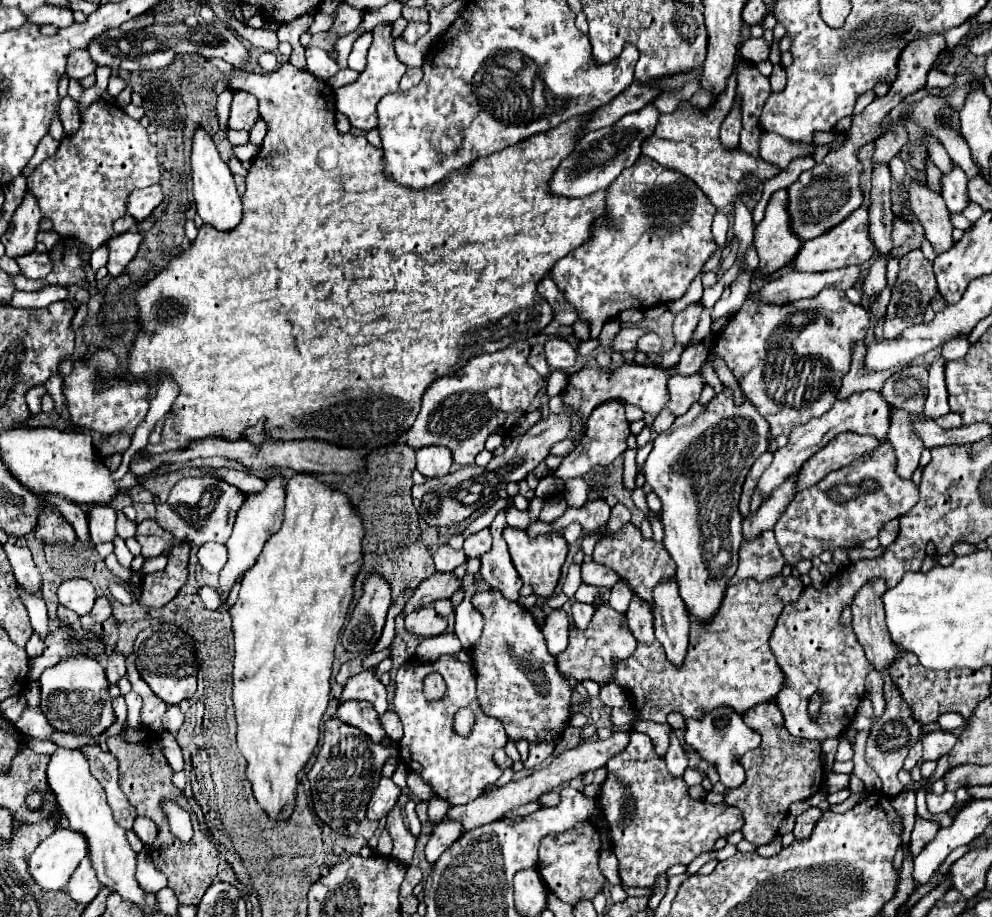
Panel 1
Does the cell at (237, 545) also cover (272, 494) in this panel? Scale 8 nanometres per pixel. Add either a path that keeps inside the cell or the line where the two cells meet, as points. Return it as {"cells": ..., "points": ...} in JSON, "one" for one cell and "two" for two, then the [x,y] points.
{"cells":"one","points":[[257,520]]}

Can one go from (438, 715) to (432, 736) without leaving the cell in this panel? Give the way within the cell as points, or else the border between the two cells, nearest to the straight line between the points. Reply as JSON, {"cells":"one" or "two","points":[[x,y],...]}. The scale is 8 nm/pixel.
{"cells":"one","points":[[433,726]]}

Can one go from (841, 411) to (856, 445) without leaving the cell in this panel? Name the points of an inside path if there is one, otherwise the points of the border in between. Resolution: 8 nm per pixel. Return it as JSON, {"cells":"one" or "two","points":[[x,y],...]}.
{"cells":"two","points":[[797,474],[798,469],[804,465],[806,460],[809,460],[816,452],[819,452],[841,433],[855,432],[856,434],[873,436],[881,443]]}

